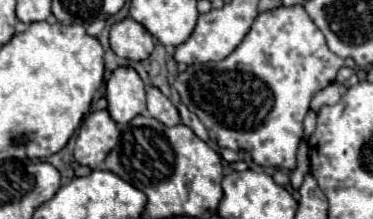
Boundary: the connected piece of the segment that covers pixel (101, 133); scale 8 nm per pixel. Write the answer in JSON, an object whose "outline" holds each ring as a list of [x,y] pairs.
{"outline":[[[107,111],[89,113],[77,135],[75,143],[75,159],[79,165],[87,165],[97,169],[103,165],[107,153],[117,145],[119,129]]]}

